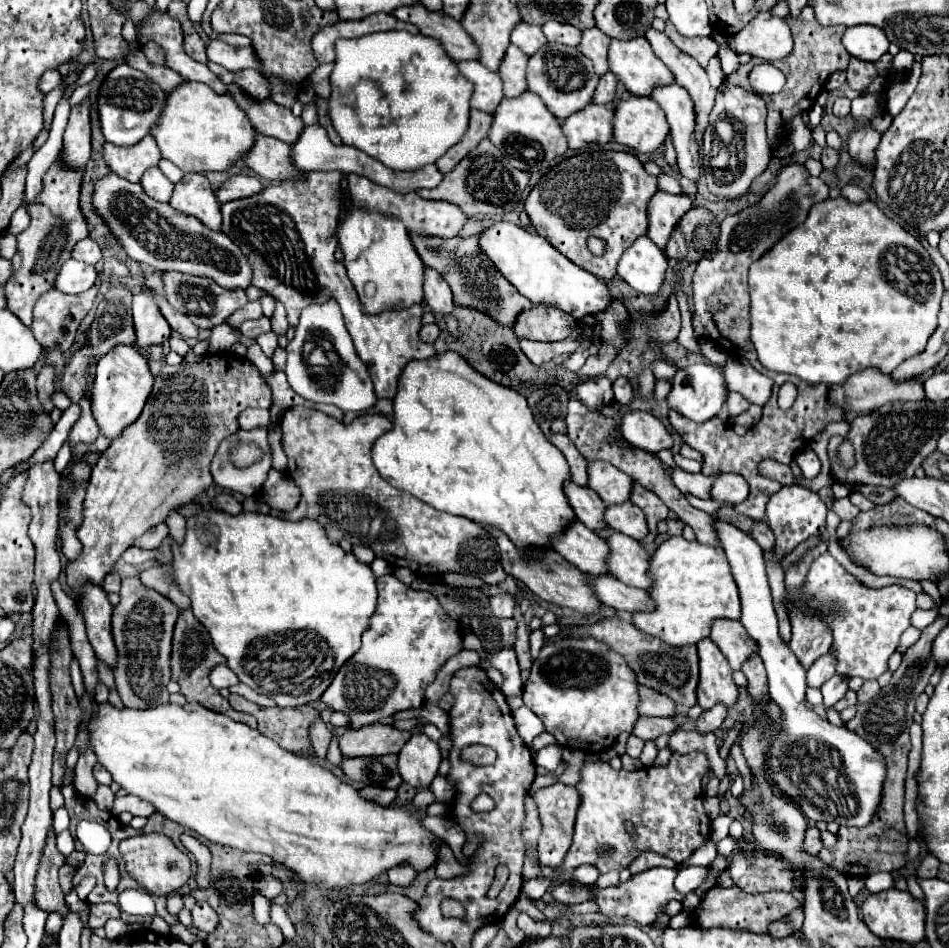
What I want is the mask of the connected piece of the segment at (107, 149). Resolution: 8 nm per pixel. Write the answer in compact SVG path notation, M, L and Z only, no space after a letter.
M145 136L141 142L133 146L113 146L105 142L103 158L113 174L127 178L129 182L139 182L147 168L157 166L157 162L161 160L161 154L155 140Z

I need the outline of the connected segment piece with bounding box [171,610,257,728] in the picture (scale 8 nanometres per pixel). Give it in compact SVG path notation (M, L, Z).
M185 610L183 614L179 614L179 620L175 624L175 636L173 636L173 656L171 656L171 670L173 670L173 680L181 686L181 694L187 698L187 702L199 702L205 708L225 714L237 722L245 722L251 728L257 728L257 720L251 714L245 712L237 712L229 706L229 702L211 686L209 682L209 670L217 664L223 664L225 658L215 650L205 626L201 626L201 622L195 620L191 610Z

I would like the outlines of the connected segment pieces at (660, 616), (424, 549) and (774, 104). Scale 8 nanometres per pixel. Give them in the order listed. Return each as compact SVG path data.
M671 536L651 556L647 576L651 578L649 598L653 598L655 608L633 612L633 626L669 646L697 644L707 638L713 618L739 620L739 592L721 548L703 546L697 540L687 542L683 536Z
M289 408L279 420L281 432L283 432L283 450L289 458L287 474L289 478L301 488L301 500L295 510L285 514L287 520L301 520L301 518L313 518L317 520L323 530L327 532L329 540L333 544L339 544L341 540L349 540L355 544L367 544L377 558L385 558L391 566L407 566L415 568L415 572L421 574L441 574L447 570L463 572L481 578L487 584L499 584L505 580L505 570L501 566L499 548L493 536L473 520L467 520L463 516L453 516L435 510L433 506L421 502L419 498L409 496L407 492L395 490L385 482L379 482L377 470L371 462L371 444L375 438L379 438L383 432L391 428L391 422L381 414L365 414L355 418L351 424L341 424L335 418L317 412L317 410L305 410L305 408Z
M803 8L801 14L797 18L793 18L791 14L785 18L787 26L791 28L793 34L793 52L785 58L777 62L777 68L785 74L787 84L783 86L783 90L775 96L763 96L769 116L767 116L767 136L769 136L769 146L771 150L777 150L783 140L787 138L787 130L793 118L803 116L805 112L811 110L811 106L815 104L815 98L819 96L819 92L823 90L827 78L833 72L841 72L847 68L849 62L849 52L843 48L841 44L841 36L845 32L845 26L829 26L823 28L815 22L813 16L813 8Z

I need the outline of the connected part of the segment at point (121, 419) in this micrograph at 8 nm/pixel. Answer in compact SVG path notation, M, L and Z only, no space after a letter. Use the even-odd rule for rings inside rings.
M121 344L109 350L109 354L105 354L97 362L97 376L91 396L93 416L99 424L101 434L107 438L117 438L125 426L133 424L139 418L151 394L151 388L153 388L153 376L149 372L149 364L145 358L141 358L141 354L137 354L133 346Z

